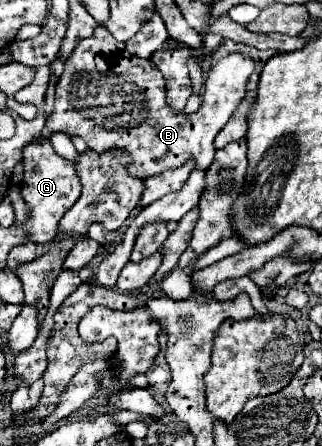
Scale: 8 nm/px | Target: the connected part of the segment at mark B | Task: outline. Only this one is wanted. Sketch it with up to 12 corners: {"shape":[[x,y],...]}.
{"shape":[[105,26],[57,80],[41,136],[127,150],[149,178],[193,160],[247,94],[249,56],[211,68],[195,114]]}

